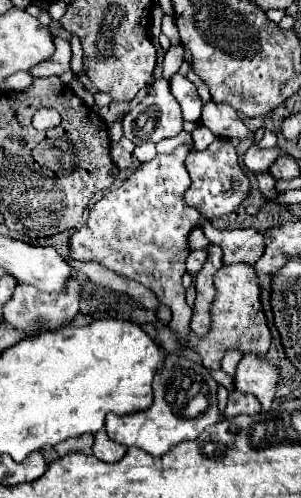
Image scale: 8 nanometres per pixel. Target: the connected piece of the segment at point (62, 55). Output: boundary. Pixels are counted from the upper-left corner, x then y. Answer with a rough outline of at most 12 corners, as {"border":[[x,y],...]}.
{"border":[[54,38],[54,54],[32,66],[34,78],[70,70],[70,42]]}

